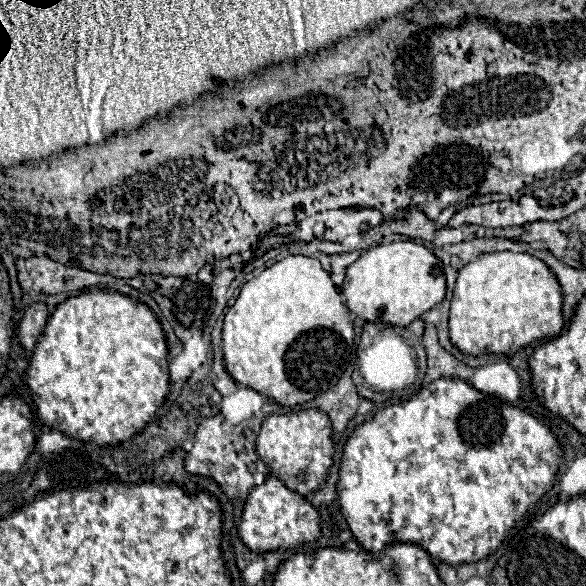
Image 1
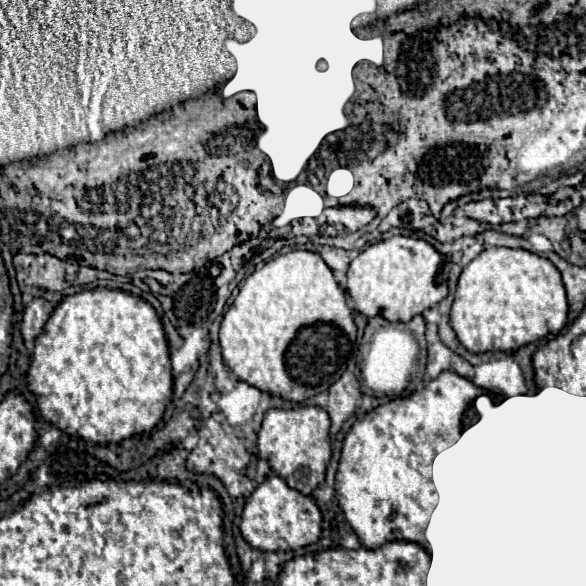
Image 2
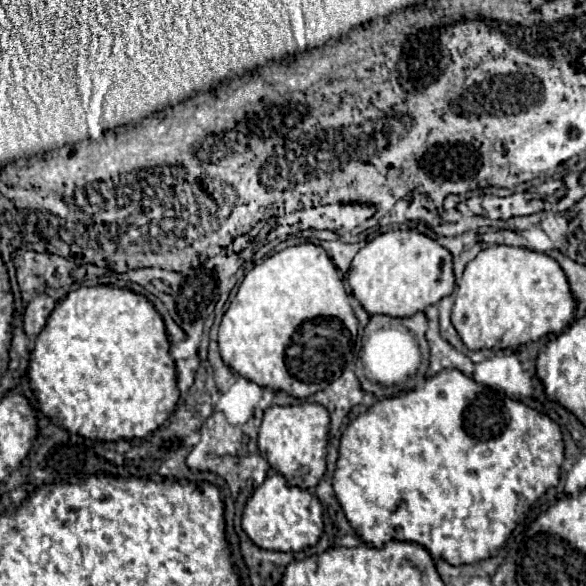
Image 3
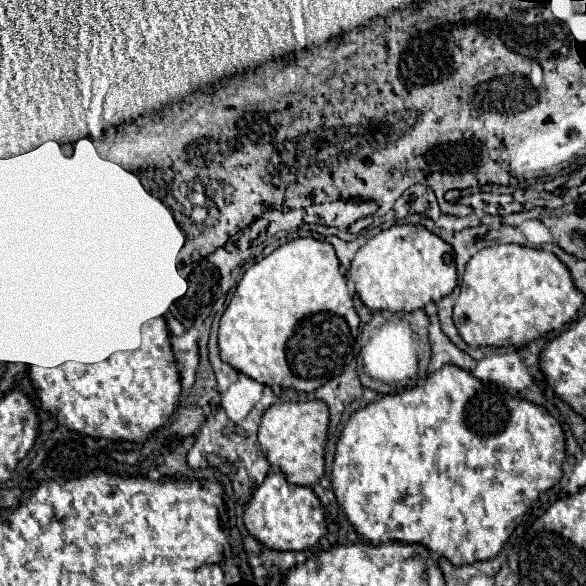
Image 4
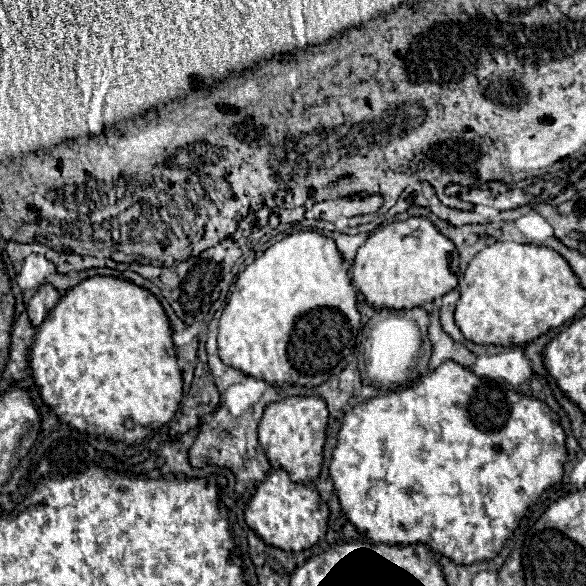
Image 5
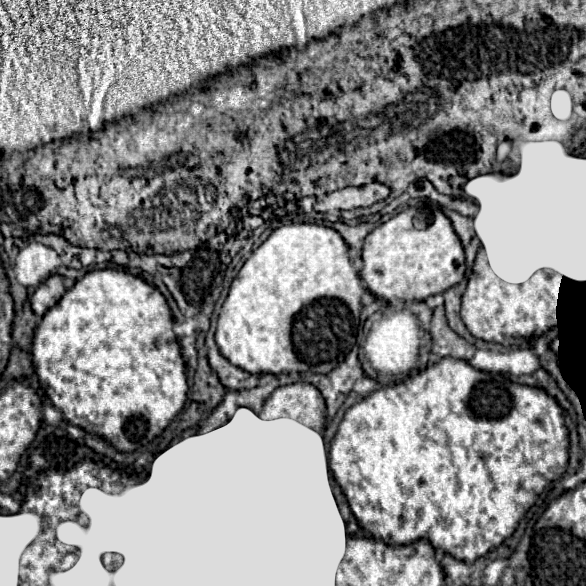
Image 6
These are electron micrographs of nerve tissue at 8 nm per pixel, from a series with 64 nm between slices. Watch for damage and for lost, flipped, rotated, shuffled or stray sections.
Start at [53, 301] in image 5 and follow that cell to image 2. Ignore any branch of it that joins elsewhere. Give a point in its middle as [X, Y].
[35, 318]

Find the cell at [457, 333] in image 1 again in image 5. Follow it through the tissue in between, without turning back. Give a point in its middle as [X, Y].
[513, 293]

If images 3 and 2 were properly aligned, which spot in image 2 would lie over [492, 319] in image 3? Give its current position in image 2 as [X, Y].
[492, 319]

